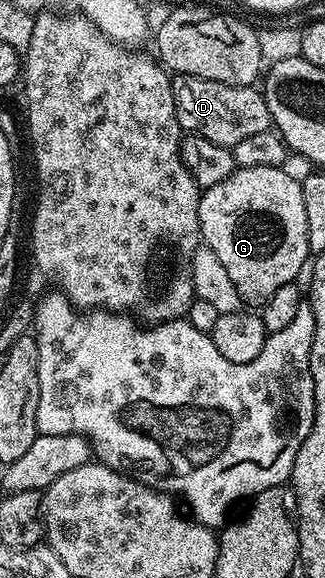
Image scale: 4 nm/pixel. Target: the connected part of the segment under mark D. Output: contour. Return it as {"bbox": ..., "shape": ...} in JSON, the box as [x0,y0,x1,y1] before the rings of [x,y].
{"bbox":[171,74,272,149],"shape":[[[176,74],[171,86],[174,91],[175,117],[180,128],[219,146],[231,149],[239,141],[270,130],[272,126],[268,104],[265,103],[262,90],[256,86],[231,85],[183,74]]]}

